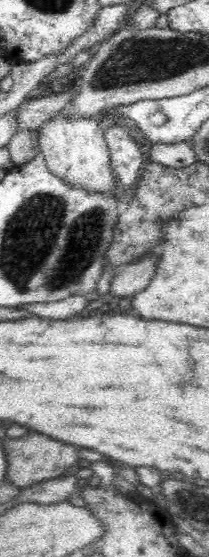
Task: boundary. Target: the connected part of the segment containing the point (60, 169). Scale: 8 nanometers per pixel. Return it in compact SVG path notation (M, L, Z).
M63 110L59 114L46 120L35 134L39 150L44 154L49 170L63 181L85 189L89 193L116 193L119 186L115 185L115 176L111 173L110 150L104 136L106 122L104 118L69 117Z

